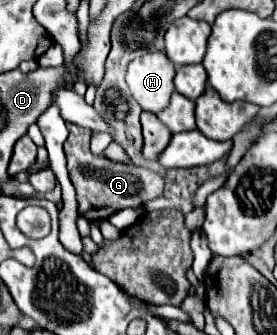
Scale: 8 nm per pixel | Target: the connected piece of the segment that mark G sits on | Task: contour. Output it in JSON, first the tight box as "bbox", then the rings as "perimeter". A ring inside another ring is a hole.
{"bbox":[65,125,165,219],"perimeter":[[[69,125],[69,139],[65,141],[65,155],[67,155],[67,169],[69,177],[77,191],[77,203],[79,203],[79,215],[85,215],[89,209],[99,209],[99,219],[107,219],[119,209],[127,207],[141,207],[151,199],[157,199],[163,195],[165,181],[155,171],[135,167],[135,165],[123,165],[109,161],[105,157],[95,157],[89,151],[89,139],[91,129],[83,129],[79,125]]]}

